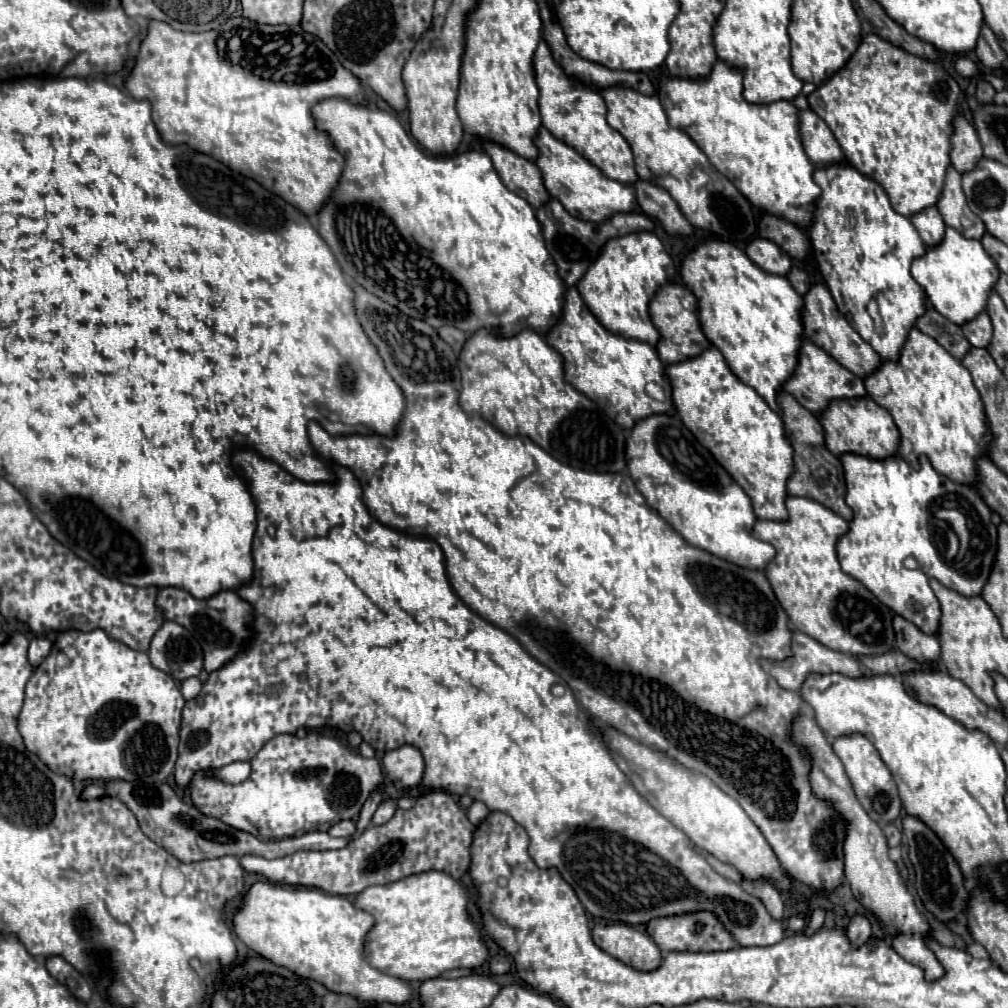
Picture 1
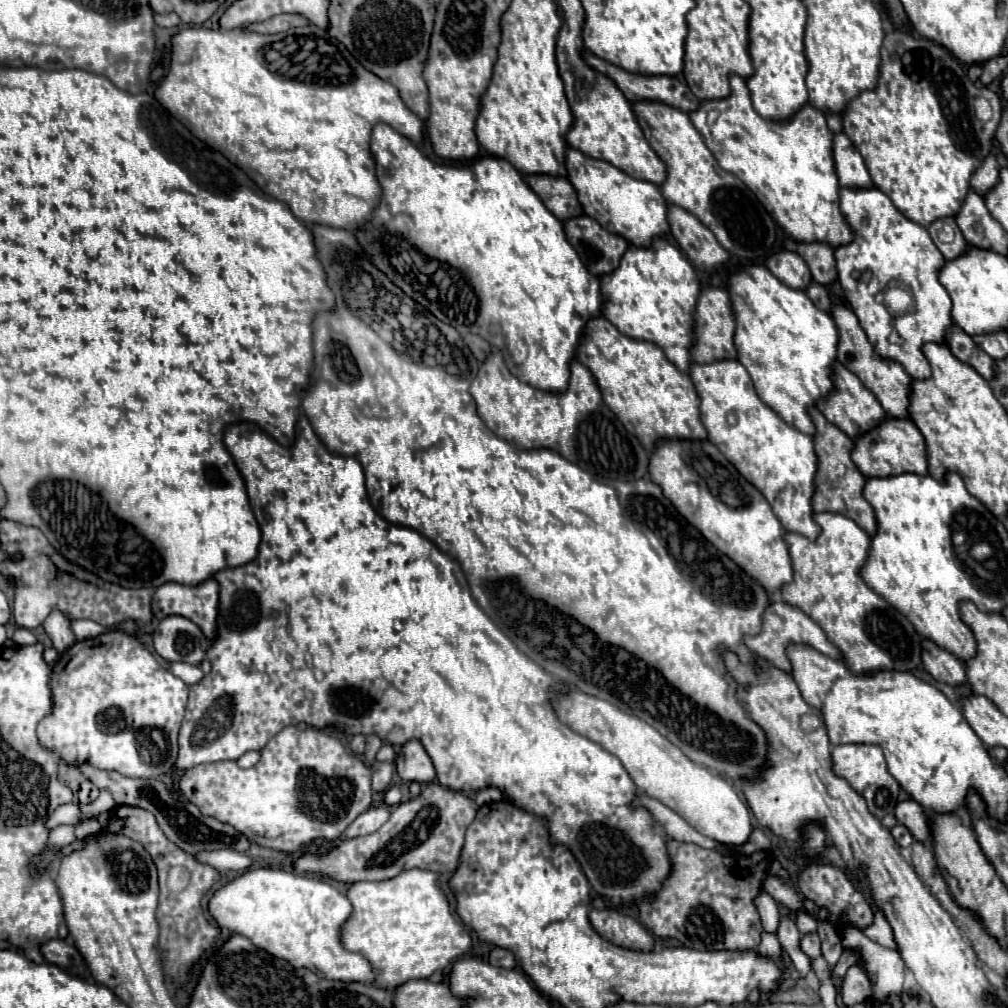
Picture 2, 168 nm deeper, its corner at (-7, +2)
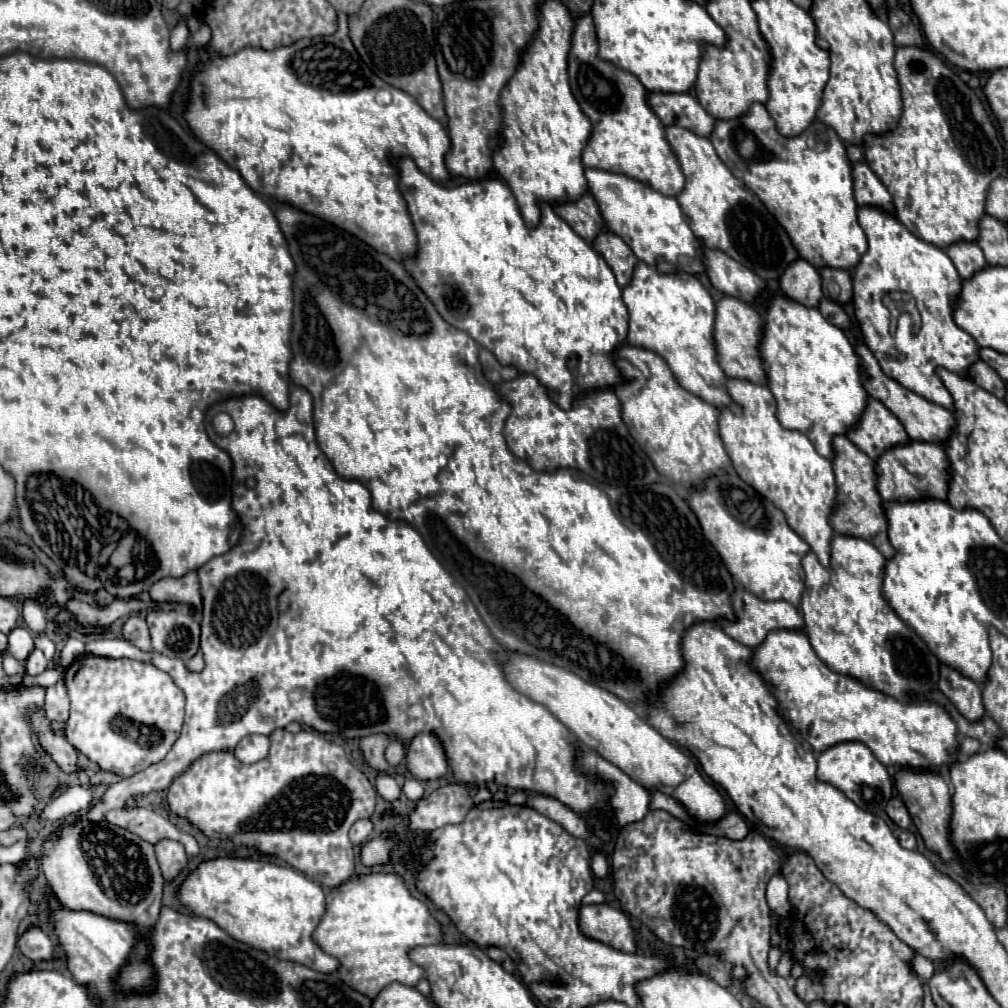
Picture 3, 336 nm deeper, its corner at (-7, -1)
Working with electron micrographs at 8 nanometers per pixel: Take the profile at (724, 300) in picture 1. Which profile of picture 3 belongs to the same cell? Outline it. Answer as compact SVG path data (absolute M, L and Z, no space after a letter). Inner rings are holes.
M775 296L769 302L767 322L765 322L765 336L761 342L761 358L767 370L769 388L777 400L777 418L789 430L799 430L807 434L815 450L827 458L835 458L833 438L847 436L849 430L859 422L867 408L869 394L861 382L861 358L855 352L855 346L847 340L841 328L827 322L817 308L805 308L799 302L793 302L785 296Z

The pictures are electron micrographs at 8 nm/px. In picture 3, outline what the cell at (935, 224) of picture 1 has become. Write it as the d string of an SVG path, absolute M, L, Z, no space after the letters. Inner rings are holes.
M955 242L945 252L963 280L969 280L973 274L987 268L987 260L975 242Z

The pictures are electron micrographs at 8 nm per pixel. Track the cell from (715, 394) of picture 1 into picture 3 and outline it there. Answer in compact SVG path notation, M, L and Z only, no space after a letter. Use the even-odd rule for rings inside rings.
M731 378L727 382L731 398L743 406L741 414L729 408L721 410L719 434L729 450L735 472L741 480L749 482L763 498L773 502L787 518L789 526L811 546L819 562L829 568L831 564L831 514L837 508L837 484L833 464L819 456L809 438L797 430L787 430L777 420L777 402L767 386L751 384Z

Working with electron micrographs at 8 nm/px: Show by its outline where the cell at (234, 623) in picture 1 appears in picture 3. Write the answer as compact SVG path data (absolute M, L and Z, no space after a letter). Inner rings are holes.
M187 572L181 578L161 578L149 588L153 600L171 600L183 606L193 606L197 612L201 610L201 590L197 572Z

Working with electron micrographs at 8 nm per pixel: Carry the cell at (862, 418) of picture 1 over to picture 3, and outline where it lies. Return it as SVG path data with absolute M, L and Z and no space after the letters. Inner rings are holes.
M909 442L905 446L895 446L887 450L877 460L877 488L885 502L911 502L921 498L941 498L947 500L951 480L951 462L943 446L927 442Z

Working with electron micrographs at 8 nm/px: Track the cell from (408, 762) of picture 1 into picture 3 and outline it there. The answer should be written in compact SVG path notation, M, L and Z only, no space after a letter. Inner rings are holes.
M417 734L407 750L407 766L419 780L435 780L449 772L449 758L443 750L441 740L429 734Z

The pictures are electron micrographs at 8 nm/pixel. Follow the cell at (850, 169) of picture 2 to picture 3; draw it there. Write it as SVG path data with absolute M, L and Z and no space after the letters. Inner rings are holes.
M863 162L853 164L853 182L855 182L855 200L859 206L873 206L895 216L891 194L867 164Z

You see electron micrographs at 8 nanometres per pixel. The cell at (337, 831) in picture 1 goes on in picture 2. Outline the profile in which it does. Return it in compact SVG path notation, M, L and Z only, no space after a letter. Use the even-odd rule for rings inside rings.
M369 807L369 811L361 813L345 831L343 831L343 839L351 839L351 837L361 837L361 835L369 835L373 831L377 831L387 819L389 819L389 809L387 807Z

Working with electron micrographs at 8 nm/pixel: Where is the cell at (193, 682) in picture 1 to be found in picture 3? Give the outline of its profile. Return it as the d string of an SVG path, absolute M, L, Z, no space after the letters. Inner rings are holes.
M131 616L127 620L127 626L123 626L123 638L141 650L147 650L147 652L151 650L151 638L149 638L147 624L139 616Z

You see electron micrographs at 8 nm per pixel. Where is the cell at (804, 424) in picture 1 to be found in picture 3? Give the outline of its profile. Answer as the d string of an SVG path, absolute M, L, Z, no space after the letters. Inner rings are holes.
M837 436L833 440L833 448L837 452L833 460L833 472L837 478L837 512L831 516L831 526L835 534L843 536L855 536L871 542L887 560L895 556L893 546L887 540L887 516L883 510L883 500L877 492L877 472L875 472L875 460L871 460L865 452L861 452L849 438Z

